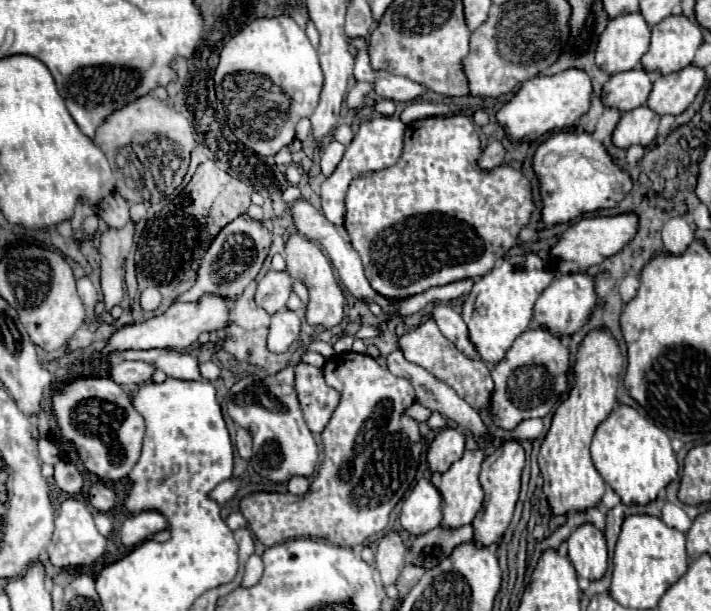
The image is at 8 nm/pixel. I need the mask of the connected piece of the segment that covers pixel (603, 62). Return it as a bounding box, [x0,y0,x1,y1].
[596,14,650,74]

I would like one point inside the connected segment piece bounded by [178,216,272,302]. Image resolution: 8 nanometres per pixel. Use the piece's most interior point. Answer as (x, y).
(233, 260)

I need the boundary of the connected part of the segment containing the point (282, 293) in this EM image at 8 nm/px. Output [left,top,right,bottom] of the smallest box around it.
[254,270,292,314]

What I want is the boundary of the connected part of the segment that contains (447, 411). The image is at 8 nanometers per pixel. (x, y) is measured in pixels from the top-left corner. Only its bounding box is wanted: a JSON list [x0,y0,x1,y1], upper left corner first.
[386,350,492,438]

